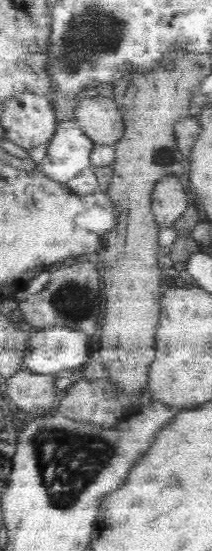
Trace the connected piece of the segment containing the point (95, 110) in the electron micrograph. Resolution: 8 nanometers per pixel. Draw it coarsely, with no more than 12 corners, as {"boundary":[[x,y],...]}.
{"boundary":[[80,97],[72,111],[94,143],[114,146],[124,125],[115,100]]}

